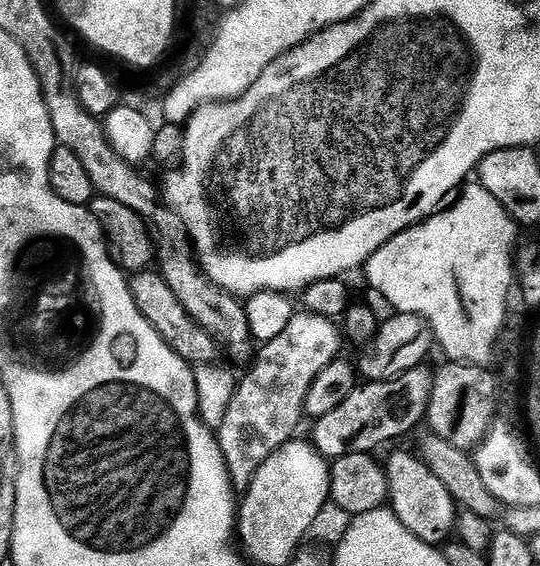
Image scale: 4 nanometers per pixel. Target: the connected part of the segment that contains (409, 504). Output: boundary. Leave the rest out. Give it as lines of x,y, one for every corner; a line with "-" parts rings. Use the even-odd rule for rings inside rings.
397,451
389,460
384,460
383,466
389,482
389,503
399,521
403,521
403,525
407,525
407,529
411,529
411,533
423,542
444,544
454,534
459,508
451,493
447,493
443,481
439,481
439,477
435,477
435,473
431,473
431,469
427,469
414,452
412,455
409,451

